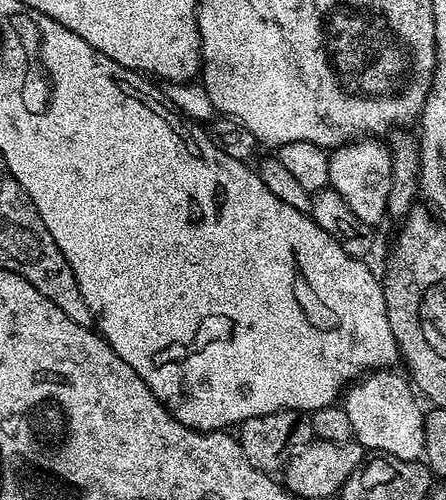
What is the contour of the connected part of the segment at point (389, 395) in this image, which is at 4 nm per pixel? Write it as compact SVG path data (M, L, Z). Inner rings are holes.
M392 369L372 370L372 372L354 381L345 390L342 407L349 416L350 423L353 424L354 439L365 450L374 453L394 454L396 458L407 461L421 460L424 456L425 447L425 412L416 399L418 395L411 382L403 374L400 376L394 372L396 371Z

